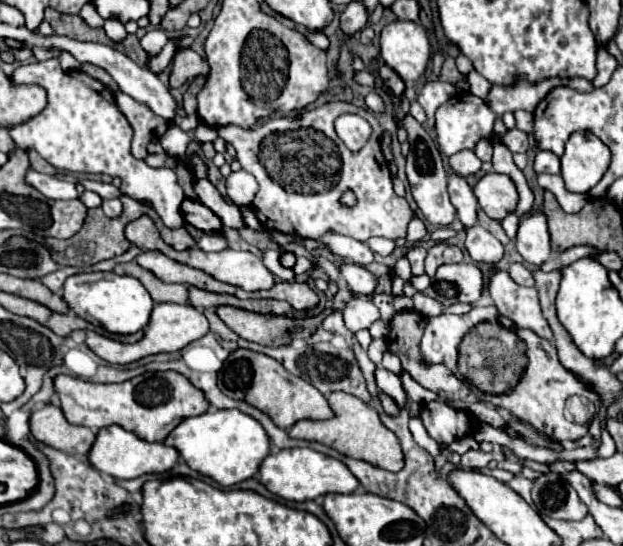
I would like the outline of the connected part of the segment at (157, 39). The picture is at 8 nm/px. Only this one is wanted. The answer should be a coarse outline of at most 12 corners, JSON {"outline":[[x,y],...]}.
{"outline":[[161,28],[149,30],[141,38],[141,48],[155,56],[169,42]]}

